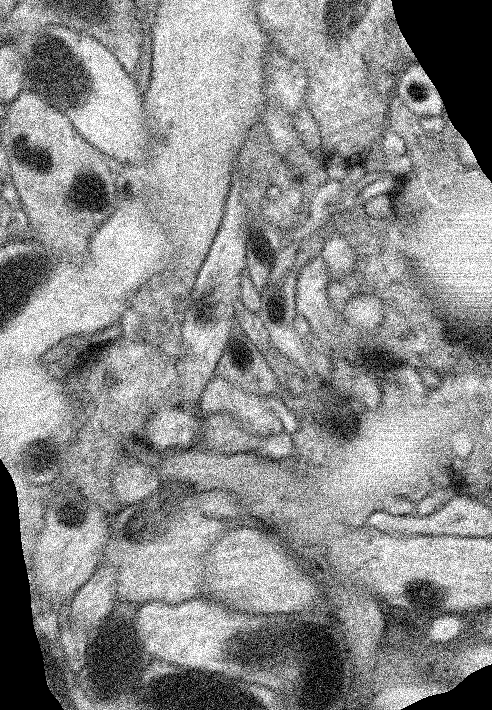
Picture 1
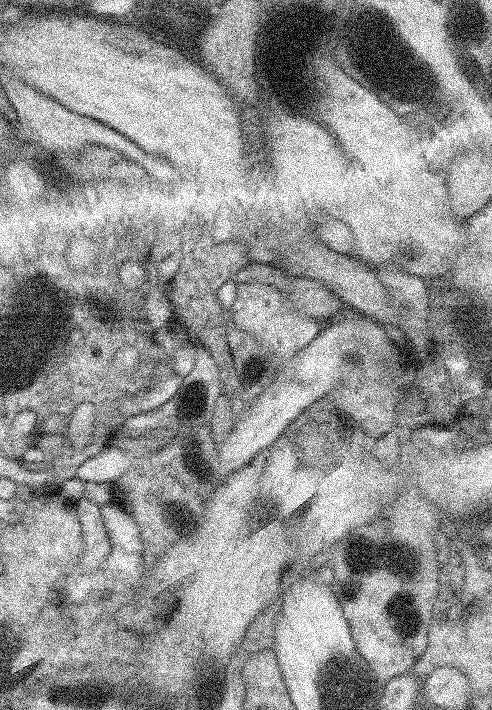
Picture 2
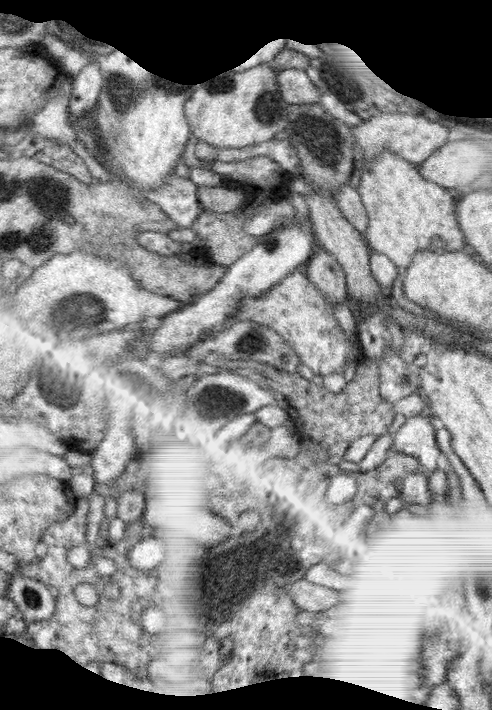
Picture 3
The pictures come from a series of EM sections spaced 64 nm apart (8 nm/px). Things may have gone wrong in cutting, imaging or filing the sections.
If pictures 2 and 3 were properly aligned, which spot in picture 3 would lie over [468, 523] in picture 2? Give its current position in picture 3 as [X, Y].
[103, 151]

